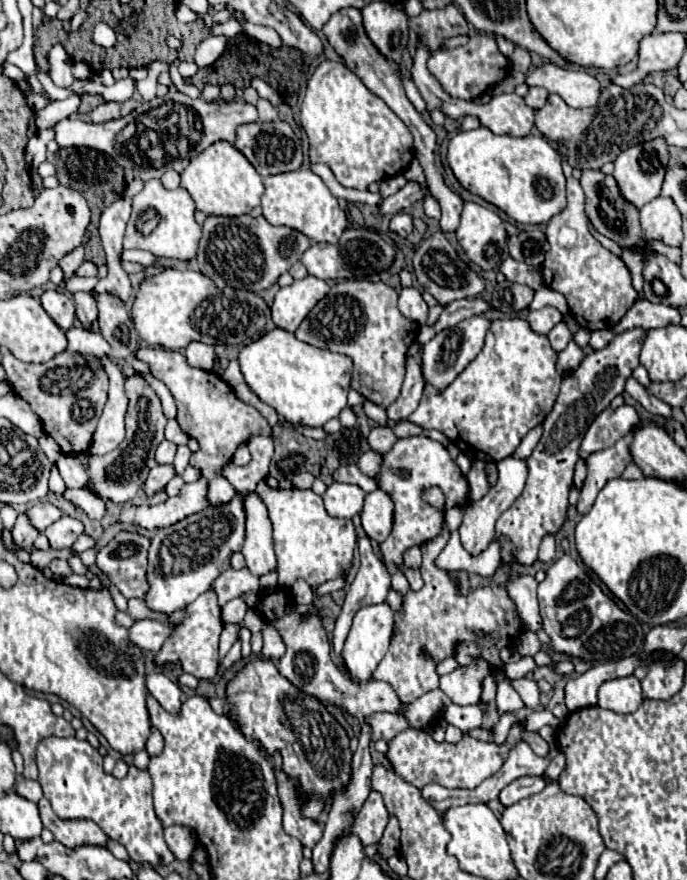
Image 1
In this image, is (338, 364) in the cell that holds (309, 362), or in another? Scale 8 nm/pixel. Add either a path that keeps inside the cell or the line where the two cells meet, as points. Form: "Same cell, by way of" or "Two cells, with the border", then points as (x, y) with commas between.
Same cell, by way of (324, 363)

